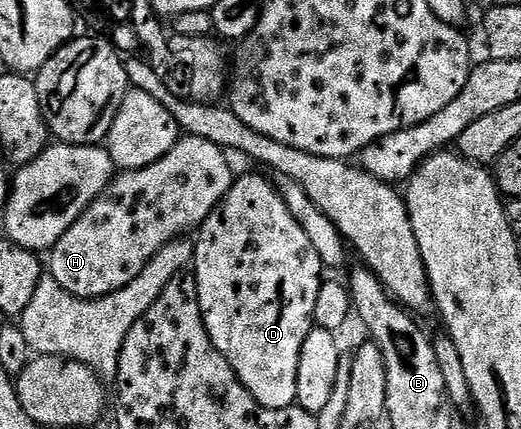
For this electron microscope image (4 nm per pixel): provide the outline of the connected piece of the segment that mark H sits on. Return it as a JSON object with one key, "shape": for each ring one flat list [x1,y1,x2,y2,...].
{"shape":[[184,136,163,157,144,169,128,169,112,176,110,185,99,198,61,235,61,239,49,251,49,275,73,297,90,299,104,297,125,287,170,241,182,238,190,231,198,230,204,219,219,205,223,196,231,190,233,176,228,154,222,148,203,138]]}

